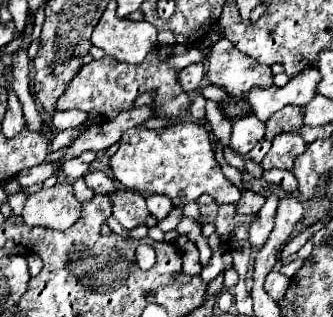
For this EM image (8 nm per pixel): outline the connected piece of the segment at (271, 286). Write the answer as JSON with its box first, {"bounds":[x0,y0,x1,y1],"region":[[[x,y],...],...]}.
{"bounds":[264,271,290,301],"region":[[[270,271],[270,275],[266,277],[266,283],[264,283],[264,291],[274,299],[274,301],[280,301],[284,297],[284,291],[288,289],[288,283],[290,279],[280,275],[278,271]]]}

